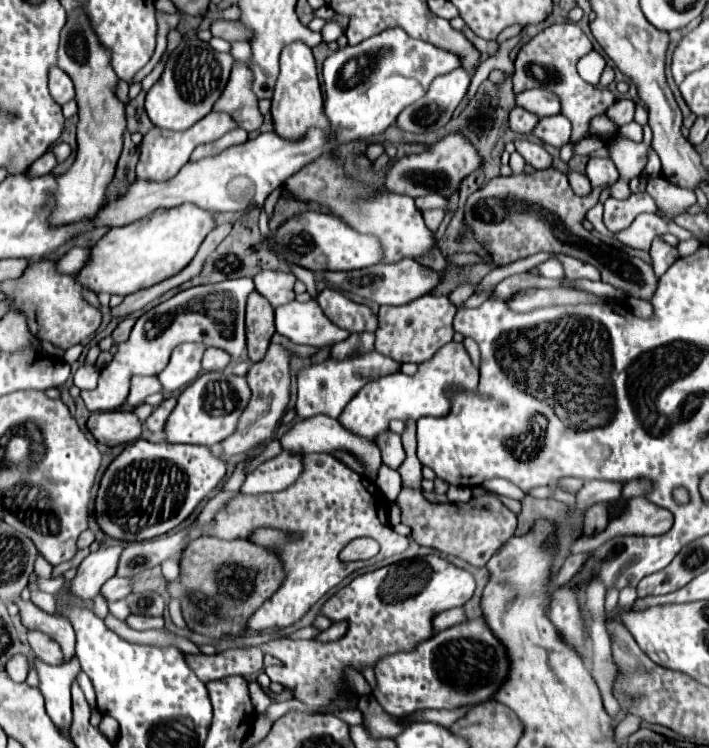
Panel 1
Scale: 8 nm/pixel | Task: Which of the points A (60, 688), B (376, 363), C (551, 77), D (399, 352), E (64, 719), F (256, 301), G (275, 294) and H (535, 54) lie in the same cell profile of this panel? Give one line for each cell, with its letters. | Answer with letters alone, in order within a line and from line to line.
A E
B
C H
D
F
G

